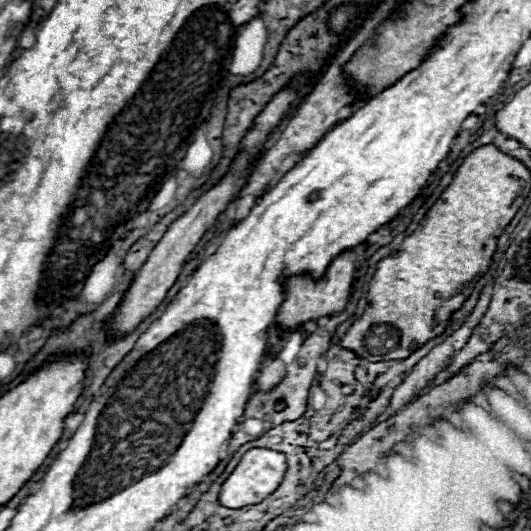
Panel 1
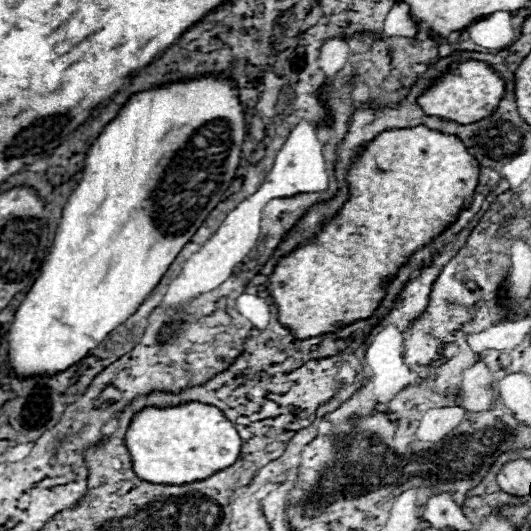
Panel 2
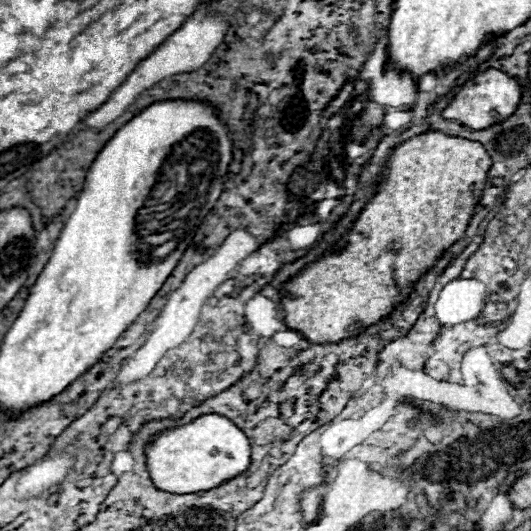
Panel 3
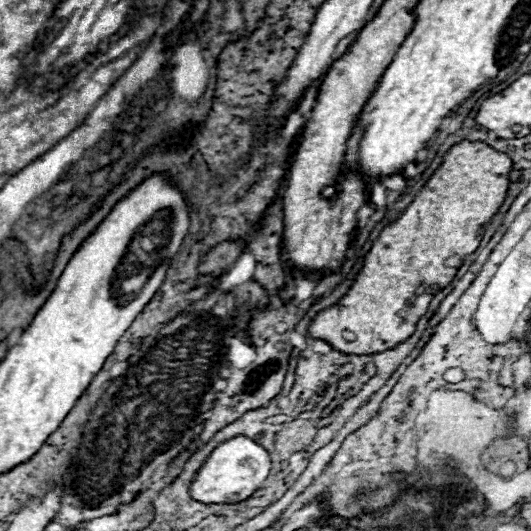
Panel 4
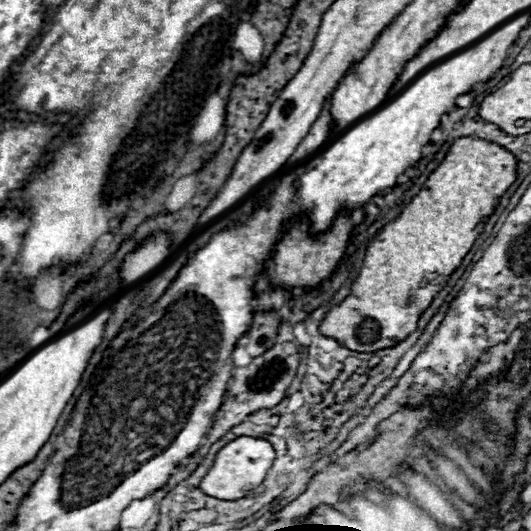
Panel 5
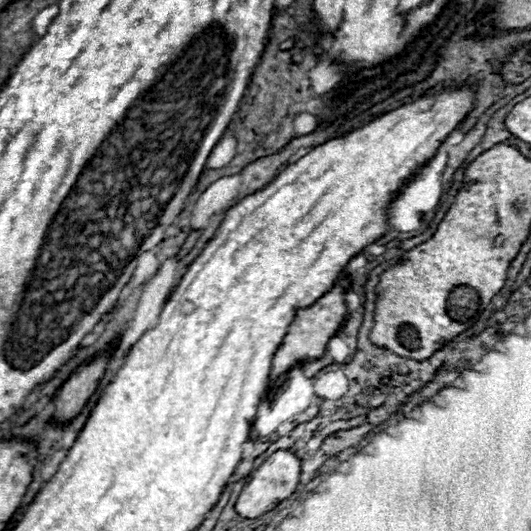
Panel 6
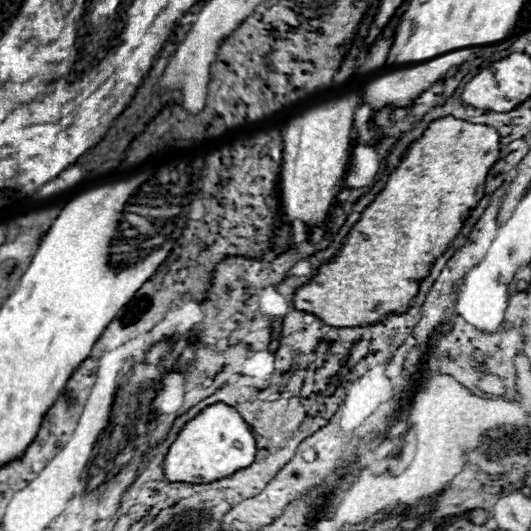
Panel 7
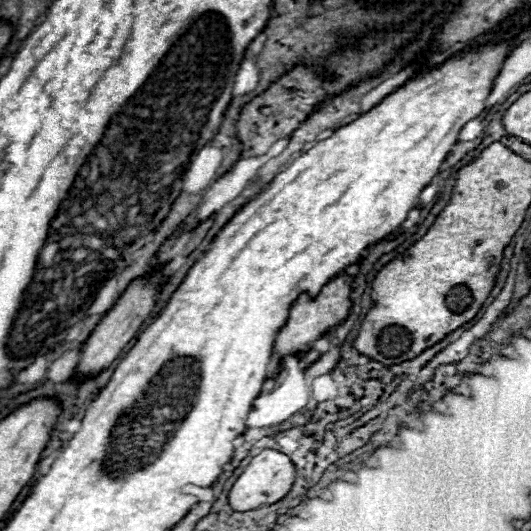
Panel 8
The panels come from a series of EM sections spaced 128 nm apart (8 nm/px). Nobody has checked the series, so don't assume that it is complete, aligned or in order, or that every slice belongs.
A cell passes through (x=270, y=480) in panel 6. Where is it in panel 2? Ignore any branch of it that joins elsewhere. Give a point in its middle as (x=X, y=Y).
(x=186, y=444)

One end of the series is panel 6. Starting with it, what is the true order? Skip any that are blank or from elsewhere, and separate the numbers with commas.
6, 8, 1, 5, 4, 7, 3, 2

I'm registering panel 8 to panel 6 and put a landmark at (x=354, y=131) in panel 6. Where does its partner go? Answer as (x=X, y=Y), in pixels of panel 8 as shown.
(x=366, y=128)

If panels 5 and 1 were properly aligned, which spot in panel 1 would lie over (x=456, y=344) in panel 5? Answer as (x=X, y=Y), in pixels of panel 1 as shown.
(x=460, y=350)

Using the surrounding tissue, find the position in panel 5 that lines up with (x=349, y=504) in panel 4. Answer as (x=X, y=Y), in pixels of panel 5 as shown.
(x=346, y=500)

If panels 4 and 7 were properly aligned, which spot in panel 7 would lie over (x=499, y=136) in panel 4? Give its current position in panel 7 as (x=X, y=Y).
(x=501, y=115)

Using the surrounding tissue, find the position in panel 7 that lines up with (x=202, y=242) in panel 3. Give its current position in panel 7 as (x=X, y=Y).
(x=201, y=223)

